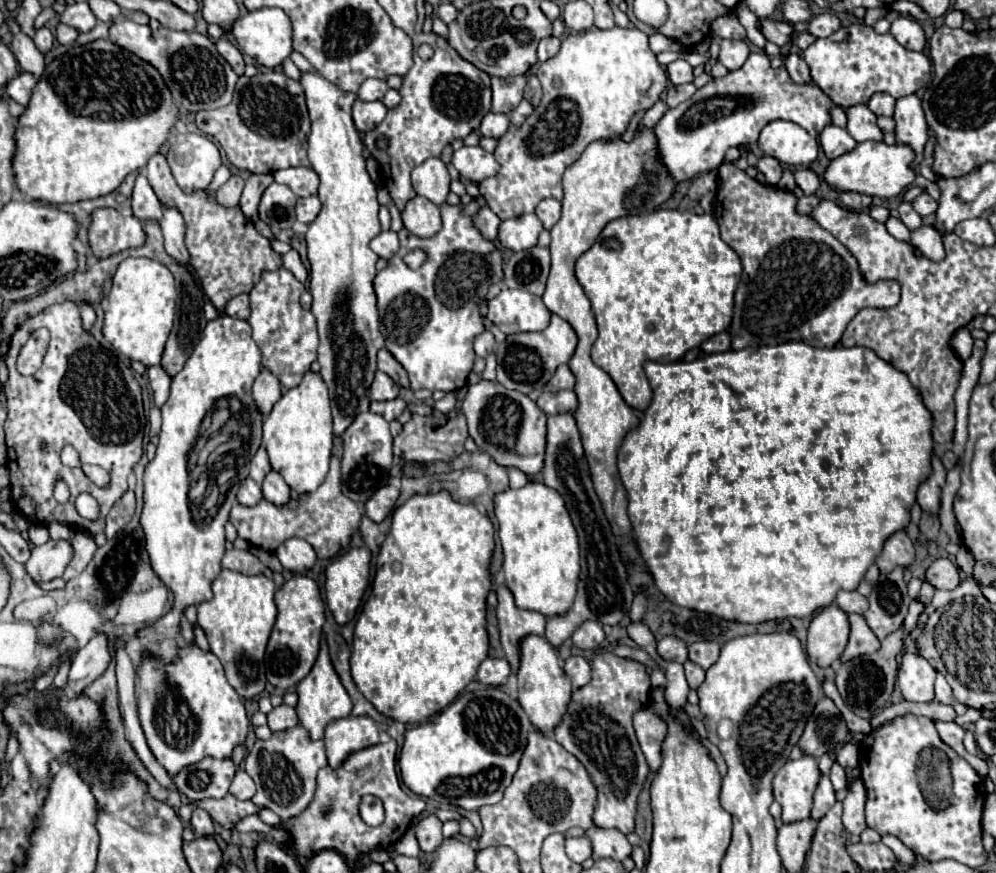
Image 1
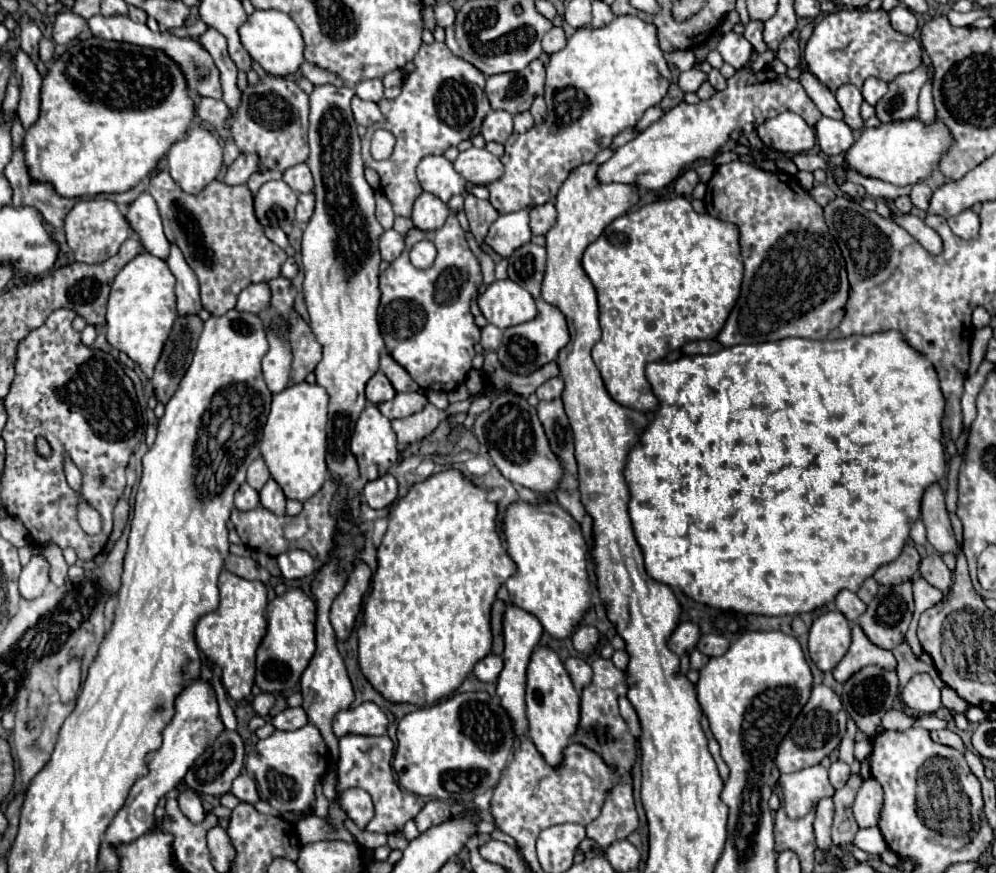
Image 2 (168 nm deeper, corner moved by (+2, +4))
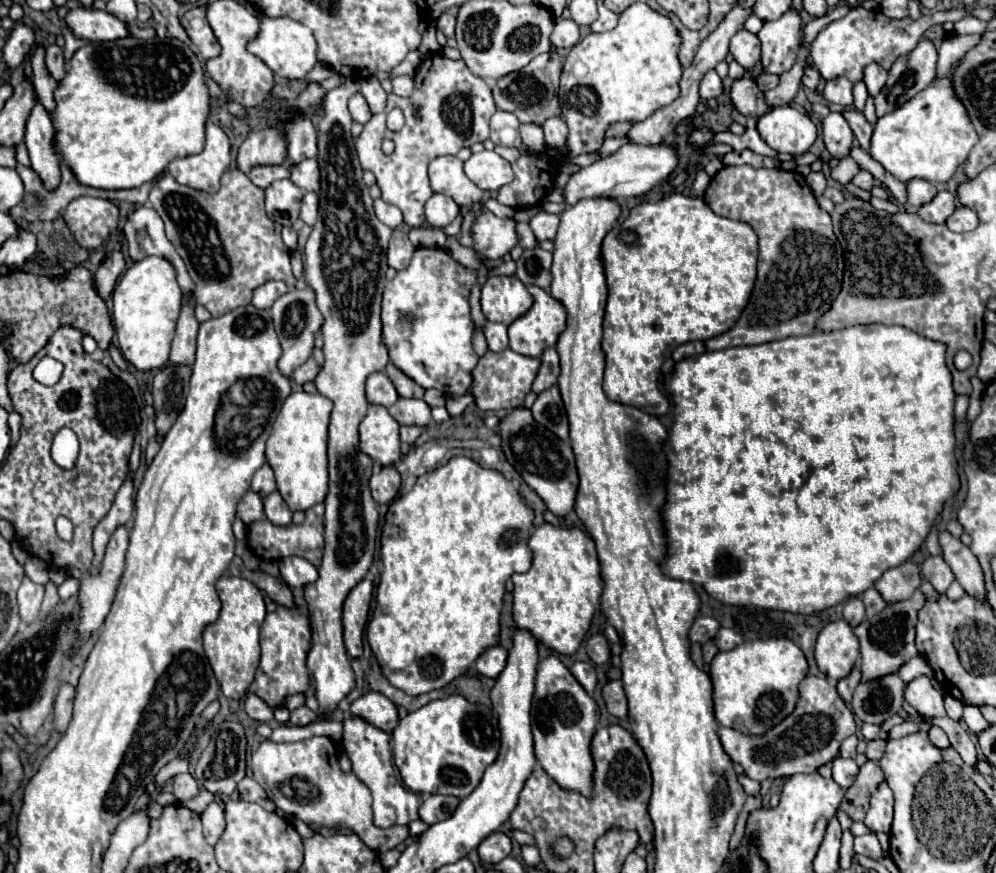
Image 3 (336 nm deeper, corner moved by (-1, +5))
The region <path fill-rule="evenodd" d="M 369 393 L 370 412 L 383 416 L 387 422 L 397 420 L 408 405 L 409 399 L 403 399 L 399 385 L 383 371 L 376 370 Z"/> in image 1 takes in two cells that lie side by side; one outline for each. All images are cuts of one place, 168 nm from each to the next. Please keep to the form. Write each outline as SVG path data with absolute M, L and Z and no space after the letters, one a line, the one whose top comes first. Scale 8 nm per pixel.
M376 370L369 393L372 401L390 401L402 395L402 390L389 375Z
M400 395L396 399L390 401L372 401L370 400L370 412L379 414L386 419L387 422L397 420L401 413L405 411L409 399Z

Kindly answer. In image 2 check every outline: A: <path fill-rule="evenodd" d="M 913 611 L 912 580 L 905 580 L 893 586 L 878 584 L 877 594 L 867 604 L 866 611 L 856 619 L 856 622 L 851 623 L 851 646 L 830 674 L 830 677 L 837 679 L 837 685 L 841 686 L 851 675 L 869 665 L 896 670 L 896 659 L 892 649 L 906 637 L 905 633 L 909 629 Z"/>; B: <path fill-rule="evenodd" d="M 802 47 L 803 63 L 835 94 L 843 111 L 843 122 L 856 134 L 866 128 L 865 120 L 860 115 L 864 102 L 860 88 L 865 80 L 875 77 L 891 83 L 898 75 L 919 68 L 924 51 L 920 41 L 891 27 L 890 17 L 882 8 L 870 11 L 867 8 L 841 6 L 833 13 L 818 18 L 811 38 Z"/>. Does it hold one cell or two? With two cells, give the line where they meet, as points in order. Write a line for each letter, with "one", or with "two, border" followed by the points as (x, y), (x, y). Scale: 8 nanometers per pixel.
A: two, border (856, 622), (872, 642), (891, 651)
B: two, border (859, 88), (854, 84), (843, 84), (835, 93)

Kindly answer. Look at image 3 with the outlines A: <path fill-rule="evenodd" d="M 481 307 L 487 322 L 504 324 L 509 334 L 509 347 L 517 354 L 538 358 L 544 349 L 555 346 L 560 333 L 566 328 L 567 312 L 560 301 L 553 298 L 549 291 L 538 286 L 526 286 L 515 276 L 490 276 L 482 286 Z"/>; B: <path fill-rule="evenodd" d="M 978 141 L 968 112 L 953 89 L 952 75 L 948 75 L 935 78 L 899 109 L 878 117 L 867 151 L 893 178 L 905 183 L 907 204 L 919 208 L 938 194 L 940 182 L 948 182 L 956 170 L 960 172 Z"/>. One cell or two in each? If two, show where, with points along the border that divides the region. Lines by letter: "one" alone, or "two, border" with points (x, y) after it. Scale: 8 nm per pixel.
A: two, border (527, 287), (527, 291), (532, 299), (530, 307), (506, 326)
B: two, border (904, 182), (914, 177), (921, 177), (938, 184)

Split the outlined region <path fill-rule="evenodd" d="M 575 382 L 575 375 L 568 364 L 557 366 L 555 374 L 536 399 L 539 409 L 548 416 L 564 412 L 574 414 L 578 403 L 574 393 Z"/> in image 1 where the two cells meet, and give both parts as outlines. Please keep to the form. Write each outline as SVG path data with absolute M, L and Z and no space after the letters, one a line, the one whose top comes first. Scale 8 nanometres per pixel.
M562 364L557 366L555 374L551 376L551 380L546 383L544 390L548 391L560 391L563 389L574 390L575 387L575 375L571 373L568 364Z
M571 389L542 390L541 396L536 399L536 402L539 409L548 416L564 412L574 414L578 403L574 390Z

